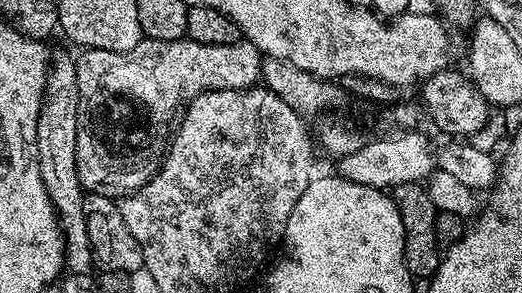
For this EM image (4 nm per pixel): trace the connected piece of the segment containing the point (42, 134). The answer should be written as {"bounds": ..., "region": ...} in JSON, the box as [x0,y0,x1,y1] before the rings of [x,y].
{"bounds":[37,54,94,275],"region":[[[54,54],[49,74],[45,76],[45,92],[41,98],[41,108],[37,118],[37,160],[43,185],[47,189],[53,208],[61,221],[65,233],[65,266],[74,275],[83,275],[94,266],[93,250],[87,237],[83,201],[85,195],[79,181],[75,165],[75,145],[77,132],[82,126],[83,116],[79,105],[79,77],[74,58]]]}

